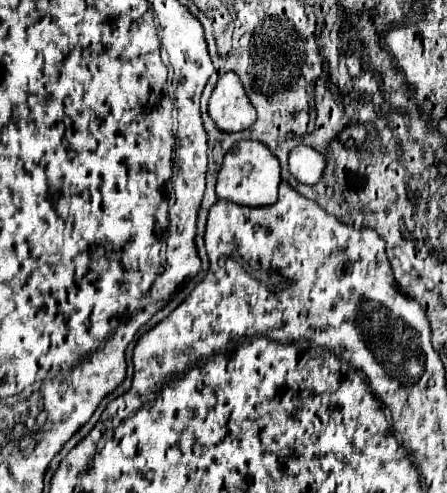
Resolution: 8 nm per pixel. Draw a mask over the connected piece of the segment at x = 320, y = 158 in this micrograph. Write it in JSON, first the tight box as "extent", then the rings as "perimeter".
{"extent":[290,144,326,184],"perimeter":[[[298,144],[290,152],[290,172],[302,184],[318,184],[322,180],[326,168],[326,158],[322,152],[314,150],[312,146]]]}

